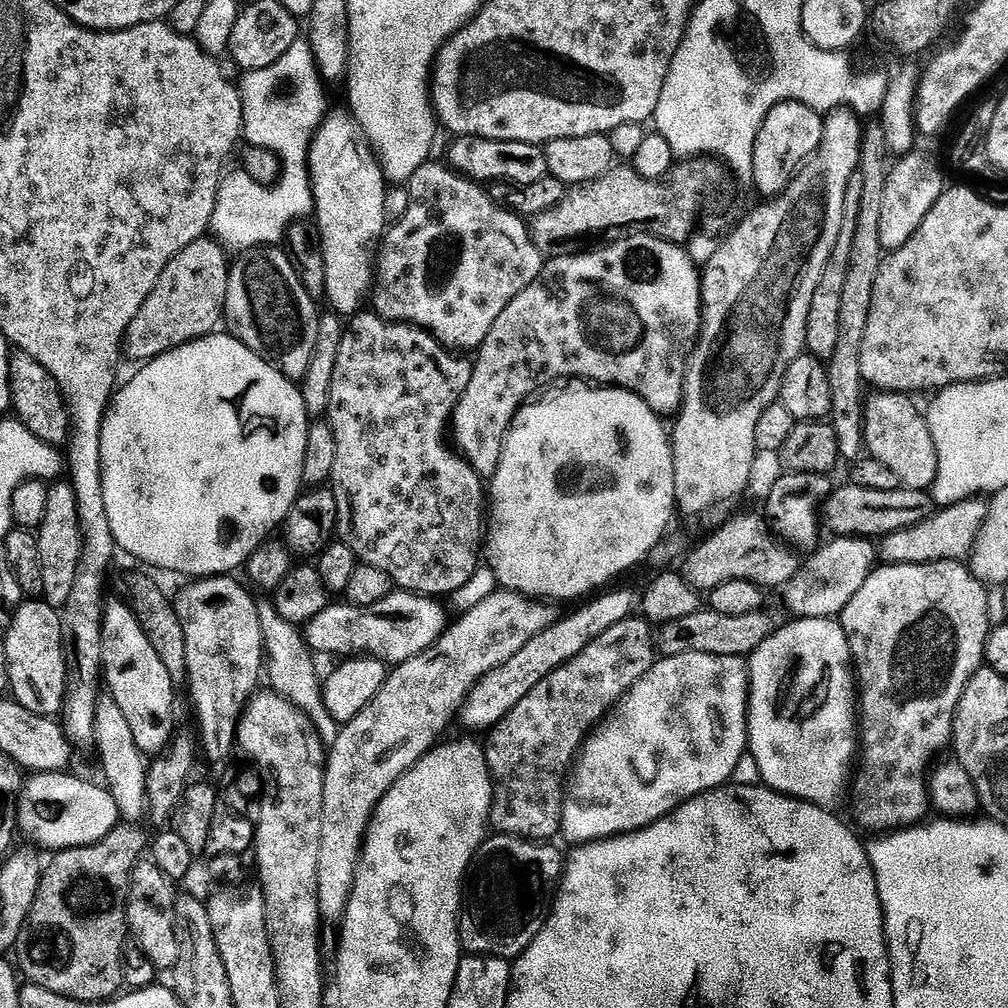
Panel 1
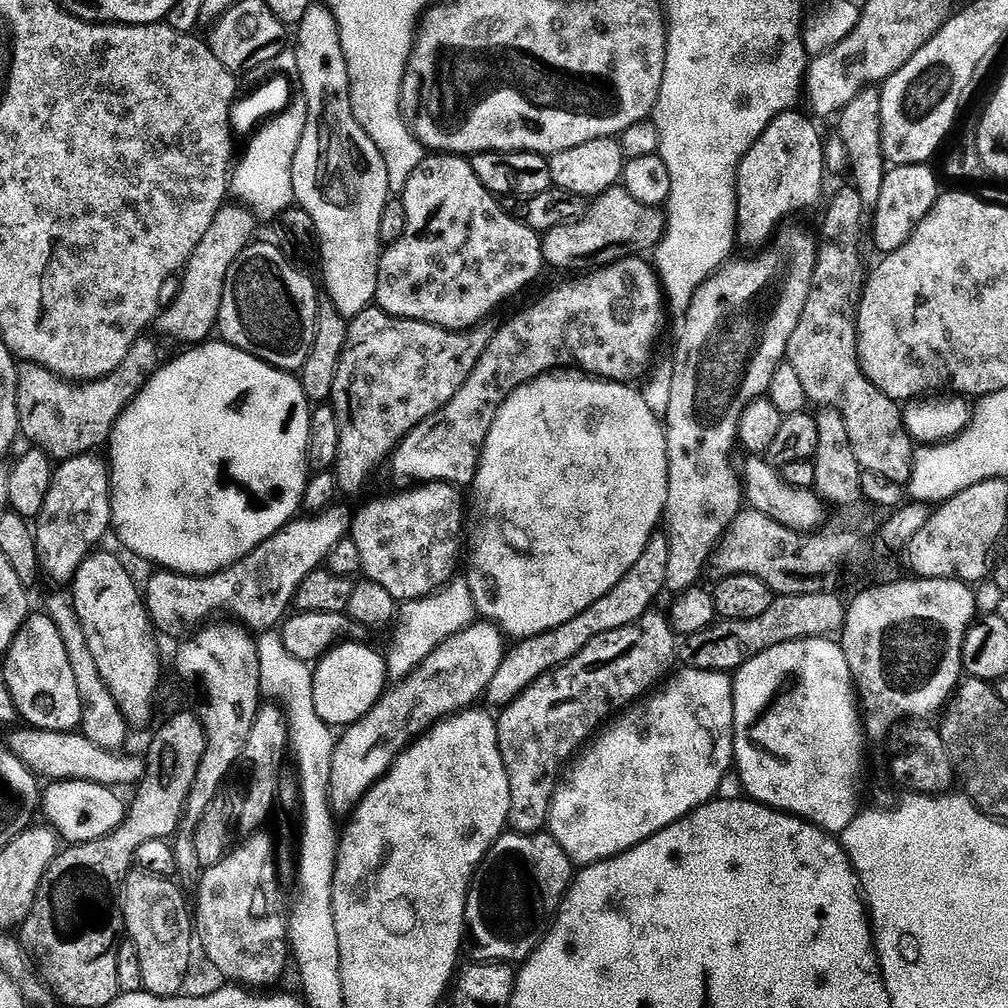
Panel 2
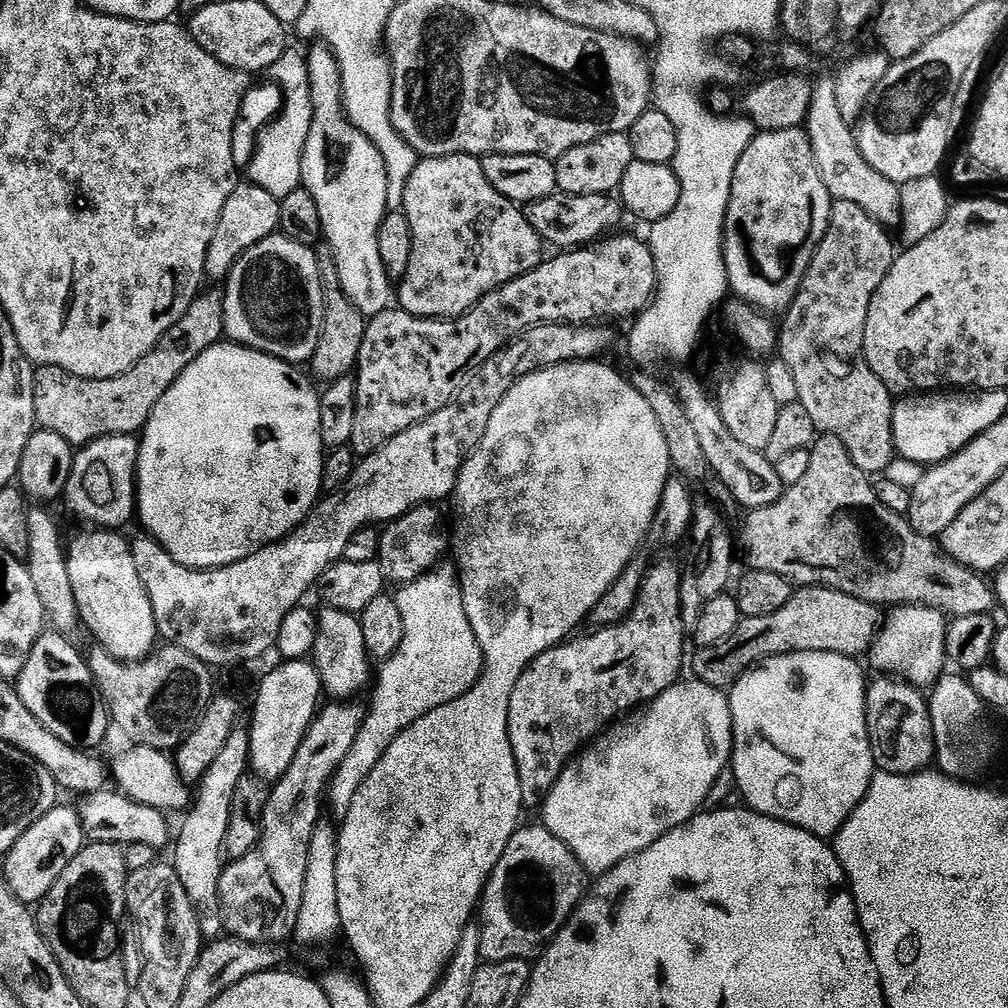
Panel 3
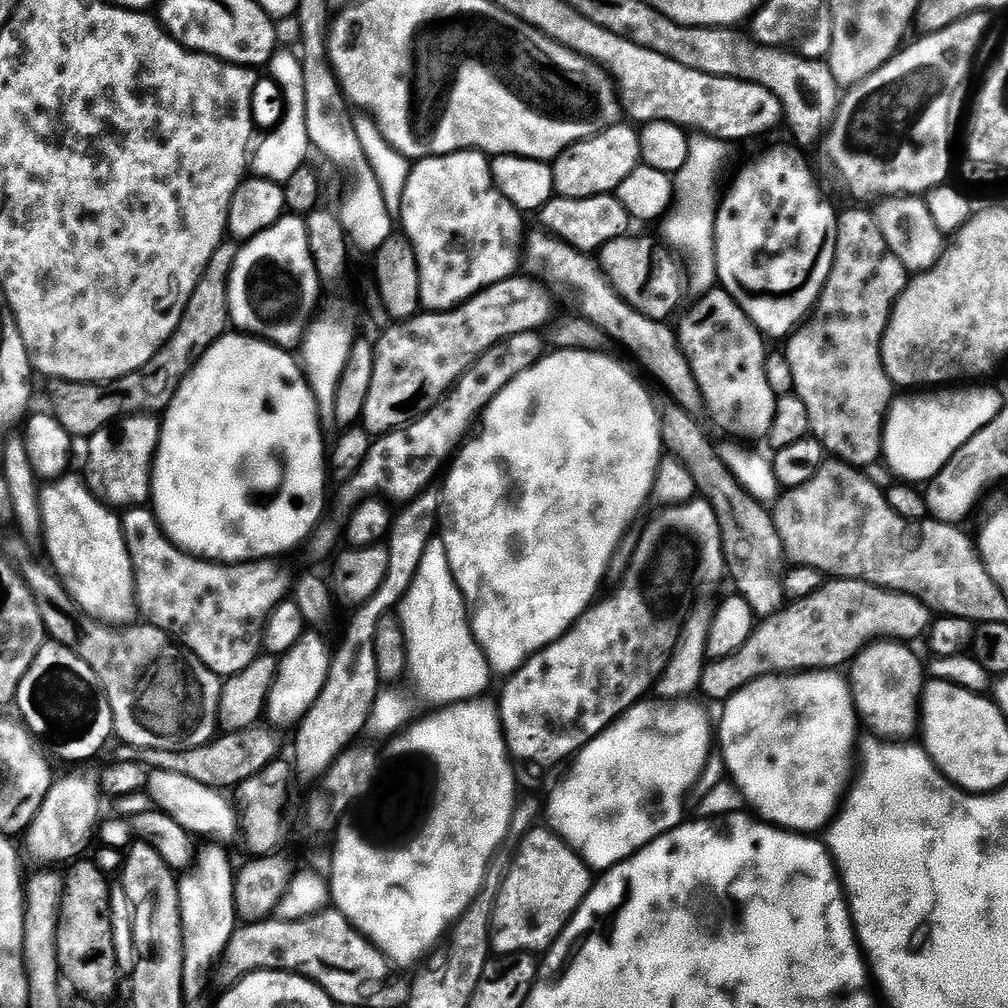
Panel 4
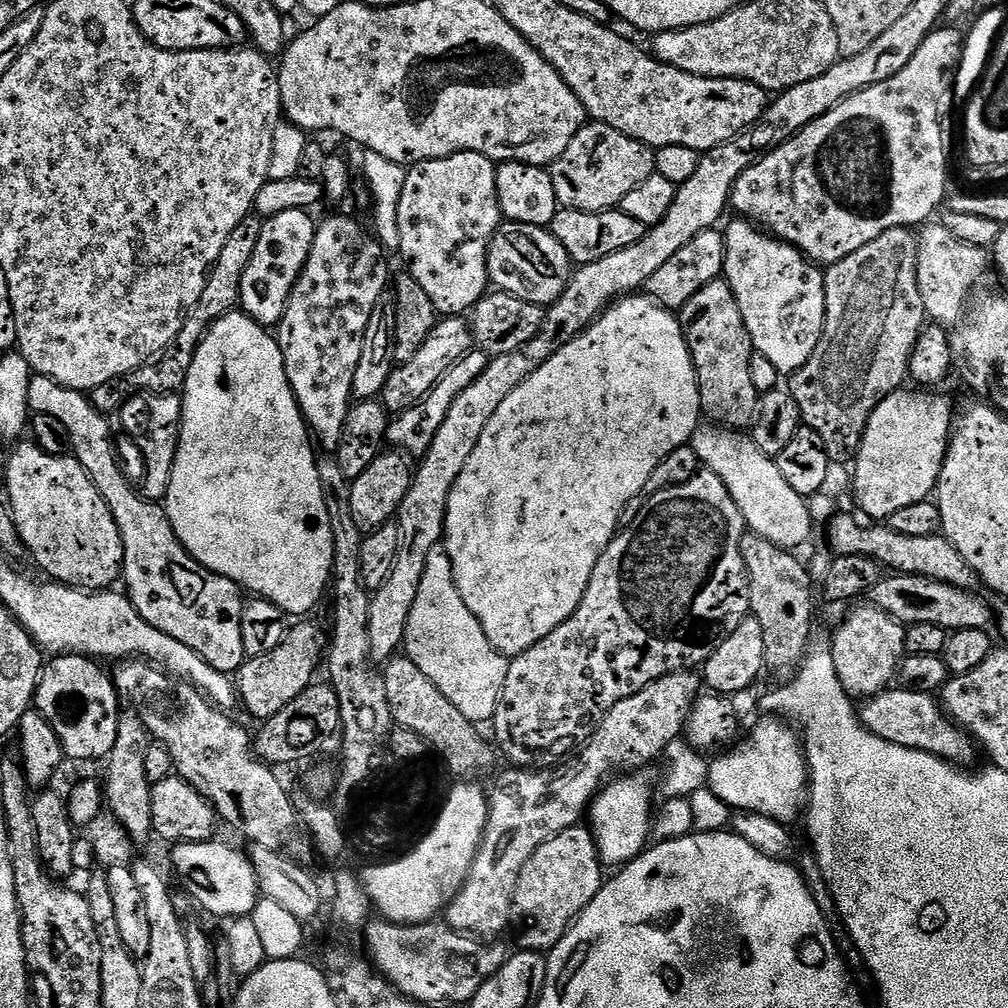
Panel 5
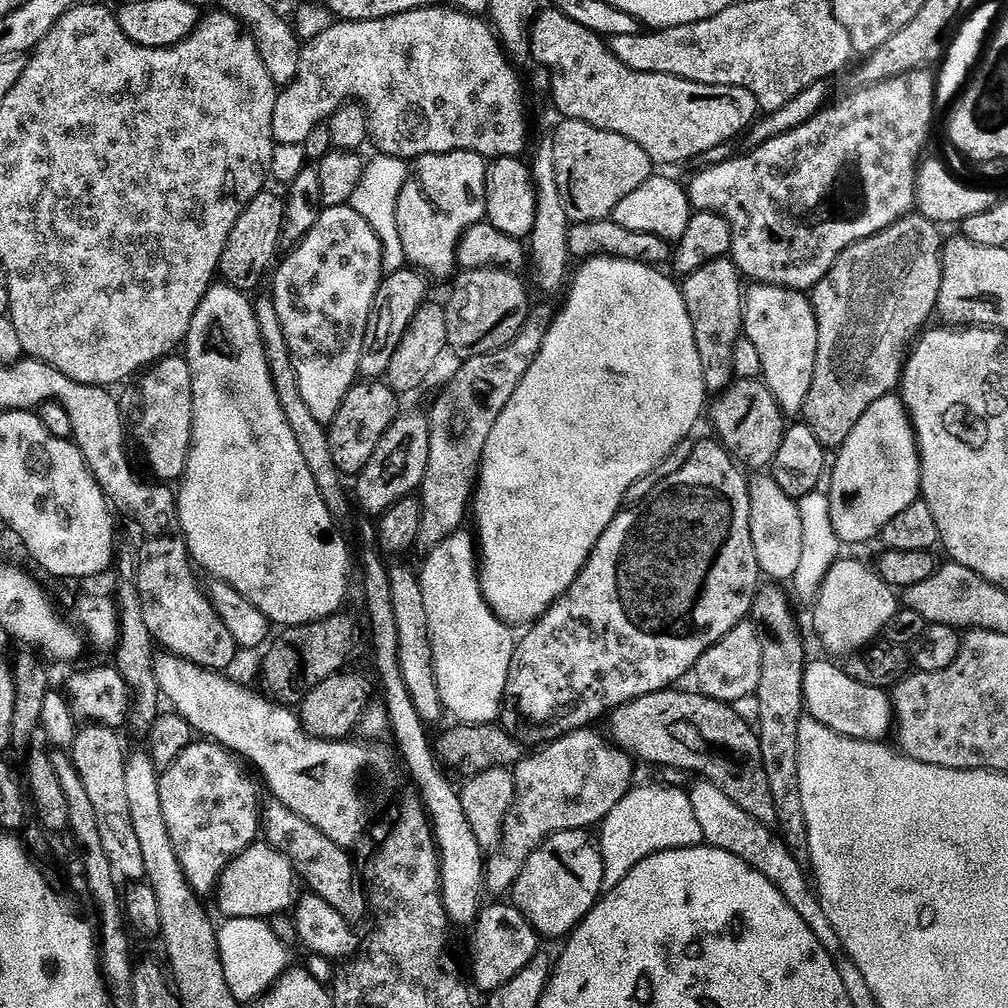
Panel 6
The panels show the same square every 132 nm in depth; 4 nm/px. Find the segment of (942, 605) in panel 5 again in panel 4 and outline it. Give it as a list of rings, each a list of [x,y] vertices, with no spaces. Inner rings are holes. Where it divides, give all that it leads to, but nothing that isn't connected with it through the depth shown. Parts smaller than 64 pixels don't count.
[[[831,579],[823,588],[801,600],[793,599],[780,612],[764,618],[752,629],[751,637],[733,656],[713,659],[704,665],[701,693],[705,692],[712,700],[727,702],[731,696],[738,694],[755,680],[764,676],[788,676],[804,672],[827,672],[840,670],[851,665],[856,655],[867,644],[875,644],[878,640],[895,640],[897,642],[913,642],[925,635],[932,626],[934,613],[918,598],[910,594],[895,592],[889,588],[879,588],[870,582],[861,580]]]

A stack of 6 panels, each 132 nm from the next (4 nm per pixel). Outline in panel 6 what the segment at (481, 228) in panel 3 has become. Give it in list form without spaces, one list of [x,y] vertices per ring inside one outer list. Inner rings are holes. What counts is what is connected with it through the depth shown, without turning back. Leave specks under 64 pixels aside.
[[[444,152],[441,156],[421,156],[411,165],[409,178],[398,198],[398,234],[402,238],[405,261],[425,277],[435,281],[457,275],[458,253],[464,235],[488,214],[488,169],[485,157],[477,152]]]

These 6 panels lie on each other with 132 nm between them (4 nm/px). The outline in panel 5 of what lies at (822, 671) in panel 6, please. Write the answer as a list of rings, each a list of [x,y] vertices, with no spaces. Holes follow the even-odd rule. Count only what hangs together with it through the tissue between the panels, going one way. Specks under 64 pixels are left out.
[[[888,688],[876,696],[869,697],[863,703],[865,705],[863,708],[861,706],[858,712],[860,723],[884,741],[928,752],[957,766],[971,765],[968,763],[975,758],[976,752],[978,756],[975,743],[943,712],[939,703],[933,700],[934,698],[927,693]]]

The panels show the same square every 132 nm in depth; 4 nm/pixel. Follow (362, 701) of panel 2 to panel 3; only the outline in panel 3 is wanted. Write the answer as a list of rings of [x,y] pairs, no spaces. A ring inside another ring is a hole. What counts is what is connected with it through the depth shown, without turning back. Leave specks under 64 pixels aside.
[[[324,604],[320,612],[316,614],[316,627],[313,637],[313,657],[314,663],[320,672],[323,689],[329,694],[334,695],[331,697],[346,700],[350,696],[362,689],[368,682],[371,681],[372,673],[370,674],[370,657],[368,651],[365,649],[365,639],[362,633],[362,626],[359,617],[355,613],[338,610],[336,607]]]

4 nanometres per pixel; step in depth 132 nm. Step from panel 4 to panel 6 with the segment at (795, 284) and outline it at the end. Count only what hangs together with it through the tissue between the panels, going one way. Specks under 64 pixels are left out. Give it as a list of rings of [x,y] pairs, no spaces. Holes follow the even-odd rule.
[[[761,282],[753,283],[751,287],[744,298],[743,335],[754,342],[762,358],[762,380],[784,415],[799,417],[804,410],[806,394],[810,394],[810,382],[814,382],[814,362],[818,354],[816,311],[803,291]]]

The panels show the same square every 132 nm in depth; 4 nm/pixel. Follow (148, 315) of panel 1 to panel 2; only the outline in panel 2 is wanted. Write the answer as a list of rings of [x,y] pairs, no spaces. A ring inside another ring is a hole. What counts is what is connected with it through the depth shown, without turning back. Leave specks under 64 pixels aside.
[[[232,202],[221,208],[214,218],[210,230],[202,234],[202,242],[194,250],[186,267],[183,269],[184,281],[176,292],[176,301],[165,307],[162,321],[165,328],[176,336],[182,336],[188,342],[204,342],[217,327],[222,306],[222,294],[226,286],[226,270],[230,270],[230,262],[242,254],[242,250],[253,243],[256,232],[256,220],[251,207],[240,202]]]

